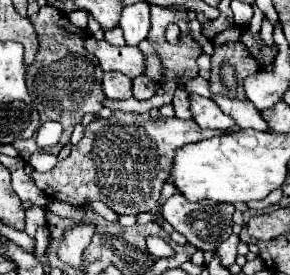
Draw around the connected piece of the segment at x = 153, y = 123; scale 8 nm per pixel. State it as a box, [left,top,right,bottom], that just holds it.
[33,111,225,223]

